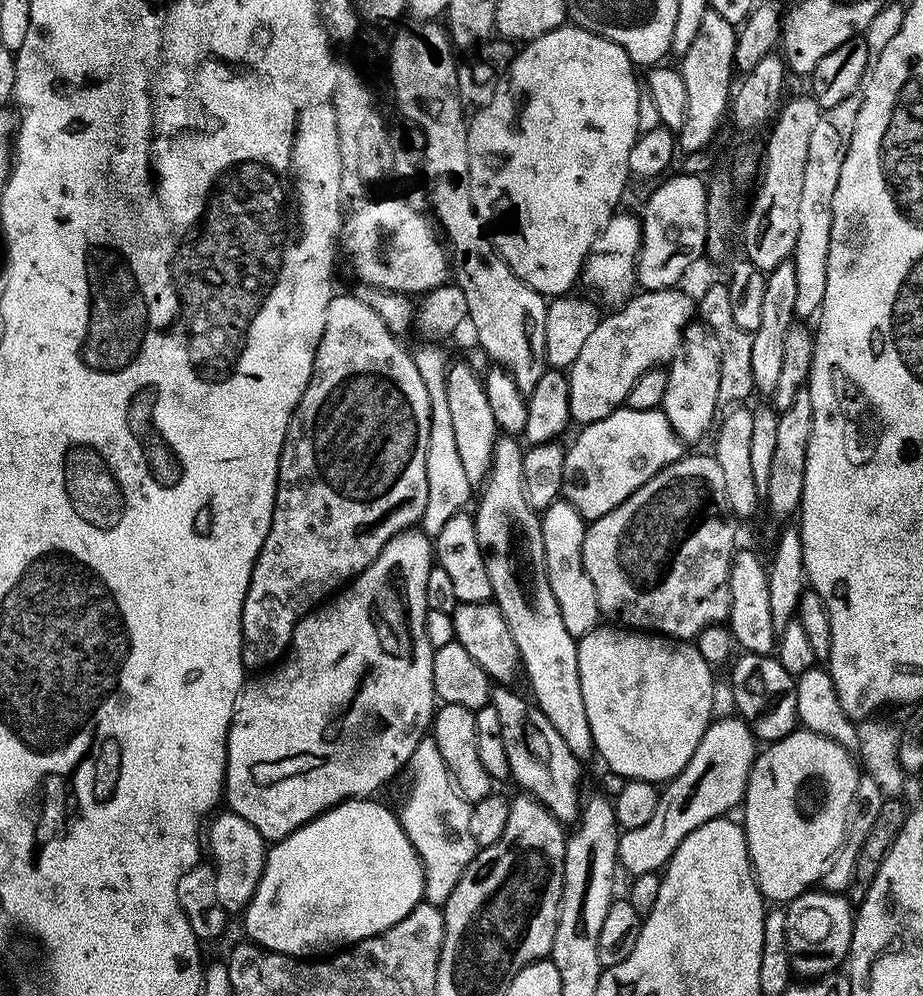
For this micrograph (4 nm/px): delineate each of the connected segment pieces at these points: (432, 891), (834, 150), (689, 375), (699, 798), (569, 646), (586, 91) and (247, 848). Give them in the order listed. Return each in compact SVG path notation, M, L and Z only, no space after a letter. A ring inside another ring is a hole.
M426 738L422 741L412 755L410 772L411 768L412 781L408 784L404 805L398 808L400 825L424 864L424 900L443 906L450 898L450 890L458 886L458 878L462 878L478 851L470 822L472 810L469 801L456 791L435 740Z
M844 98L836 106L822 110L817 125L806 150L806 165L802 176L801 197L798 200L798 240L792 261L797 275L797 301L795 312L799 319L808 320L819 311L826 294L826 262L829 260L830 231L833 230L834 190L838 186L838 177L842 162L853 138L854 125L857 121L860 100Z
M693 322L685 328L684 335L680 337L680 347L667 365L666 371L668 381L662 411L676 437L681 442L689 442L688 440L702 439L708 431L709 435L713 431L719 405L719 343L715 341L715 335L708 325L704 322Z
M731 715L724 716L721 720L720 717L713 719L708 725L708 729L702 734L702 742L698 742L698 750L694 750L690 762L686 762L684 769L659 789L658 806L654 810L654 815L646 822L646 826L629 828L619 833L616 845L618 864L623 871L625 868L629 872L629 877L635 878L651 872L659 873L678 850L680 843L694 830L698 830L698 826L727 817L731 813L728 812L731 808L741 807L748 785L748 775L758 755L758 740L747 722L741 720L739 715Z
M501 435L494 446L492 468L488 471L488 479L483 485L484 493L480 496L480 505L474 511L478 546L486 554L484 565L492 587L492 600L502 610L506 618L506 626L510 626L510 635L514 638L514 646L518 646L523 675L528 675L532 683L531 699L536 707L550 718L550 726L562 734L562 742L570 746L576 759L584 762L595 753L594 738L590 734L590 722L586 718L586 702L582 702L582 686L578 678L577 637L566 631L562 623L558 594L550 586L546 574L546 562L542 550L542 530L537 509L530 506L524 493L522 478L522 458L525 449L520 448L521 441L515 435Z
M575 26L555 28L542 34L536 40L527 41L521 48L524 49L521 52L519 49L513 55L512 62L508 66L506 73L508 85L505 88L503 85L489 104L484 105L471 117L468 125L469 186L472 191L474 210L480 215L484 224L490 226L490 239L501 258L509 264L514 274L524 280L534 291L548 298L556 298L567 293L566 290L571 284L577 283L580 269L584 267L584 261L588 259L589 252L593 251L602 231L600 220L610 219L614 215L611 204L618 203L624 196L624 187L630 180L627 164L630 159L630 150L633 150L637 137L641 135L638 110L642 84L641 81L640 84L636 81L637 69L626 54L626 50L622 50L622 46L610 42L604 36L588 32L584 28ZM544 220L548 220L552 228L544 228Z
M224 810L221 816L211 817L212 825L206 828L206 848L212 851L210 857L216 874L218 902L229 914L243 913L254 898L258 882L262 878L266 841L246 818L231 810Z

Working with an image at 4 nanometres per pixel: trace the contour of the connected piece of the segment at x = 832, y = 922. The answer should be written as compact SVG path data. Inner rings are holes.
M809 890L787 901L783 909L786 924L786 946L791 971L800 978L819 978L837 971L845 963L852 945L854 904L839 892Z

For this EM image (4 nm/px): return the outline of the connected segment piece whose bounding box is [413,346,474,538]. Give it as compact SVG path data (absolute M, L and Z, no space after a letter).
M424 346L413 351L413 360L425 383L431 406L430 442L426 456L427 502L420 528L429 538L434 538L454 514L468 506L466 504L471 492L474 492L474 486L469 482L455 445L454 426L451 425L450 408L446 399L447 367L442 364L444 358L436 349Z

